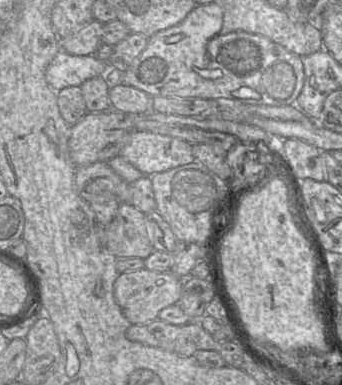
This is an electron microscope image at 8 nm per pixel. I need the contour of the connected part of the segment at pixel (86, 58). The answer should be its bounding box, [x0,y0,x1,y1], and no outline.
[46,50,108,92]

